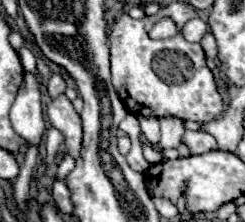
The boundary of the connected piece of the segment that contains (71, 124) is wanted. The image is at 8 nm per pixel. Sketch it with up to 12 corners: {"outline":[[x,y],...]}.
{"outline":[[61,94],[47,106],[53,128],[65,136],[67,152],[77,158],[81,118]]}

